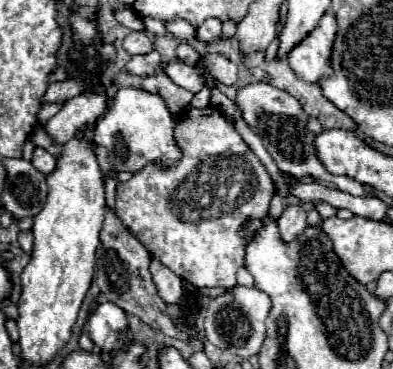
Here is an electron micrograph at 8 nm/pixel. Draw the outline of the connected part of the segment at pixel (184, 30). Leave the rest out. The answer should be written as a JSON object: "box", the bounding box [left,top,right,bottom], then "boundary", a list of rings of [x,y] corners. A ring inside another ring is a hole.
{"box":[164,21,196,39],"boundary":[[[166,21],[164,25],[166,25],[166,29],[170,33],[174,33],[180,39],[192,39],[192,37],[196,37],[196,29],[190,27],[186,21]]]}

